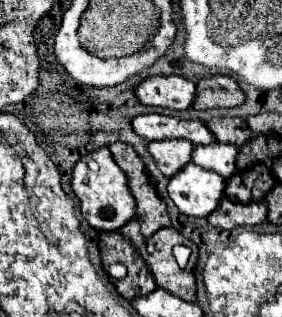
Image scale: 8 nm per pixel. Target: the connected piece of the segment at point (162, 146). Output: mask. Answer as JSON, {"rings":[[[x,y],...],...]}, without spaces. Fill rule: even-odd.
{"rings":[[[158,140],[148,144],[150,156],[166,178],[172,178],[186,162],[190,162],[192,148],[194,144],[188,140]]]}

